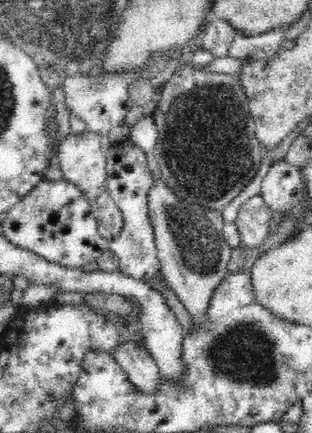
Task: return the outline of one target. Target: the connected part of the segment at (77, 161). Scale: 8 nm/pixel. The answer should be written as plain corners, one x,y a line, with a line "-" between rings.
87,129
83,133
71,132
57,150
62,180
74,184
86,196
90,210
97,219
98,231
106,239
116,239
123,228
123,214
110,197
107,186
107,155
111,146
108,135
94,134

